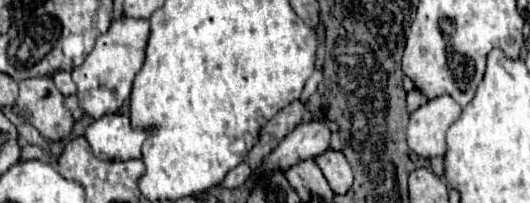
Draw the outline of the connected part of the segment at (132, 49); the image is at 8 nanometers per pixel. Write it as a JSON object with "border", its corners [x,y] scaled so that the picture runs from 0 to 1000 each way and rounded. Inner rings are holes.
{"border":[[[251,84],[213,94],[202,163],[183,182],[179,232],[164,271],[157,320],[134,350],[134,379],[142,389],[145,419],[149,507],[164,567],[191,586],[194,567],[225,547],[225,527],[247,458],[247,409],[255,369],[270,330],[281,163],[285,163],[285,113],[277,94],[251,94]]]}

